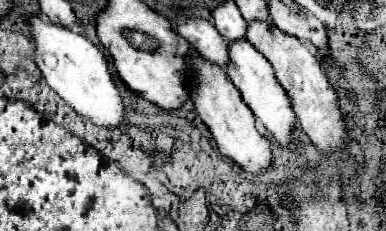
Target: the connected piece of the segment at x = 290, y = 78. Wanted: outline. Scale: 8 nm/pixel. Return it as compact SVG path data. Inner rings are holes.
M247 21L247 41L253 43L263 55L265 59L271 63L275 77L279 81L279 85L287 91L287 97L291 99L291 107L299 119L301 129L311 137L311 141L321 149L321 151L331 151L343 145L343 137L345 137L345 123L341 117L337 103L337 95L331 89L321 63L317 61L317 57L307 49L307 45L303 41L299 41L293 35L287 35L285 31L277 29L271 23L263 23L263 21Z

